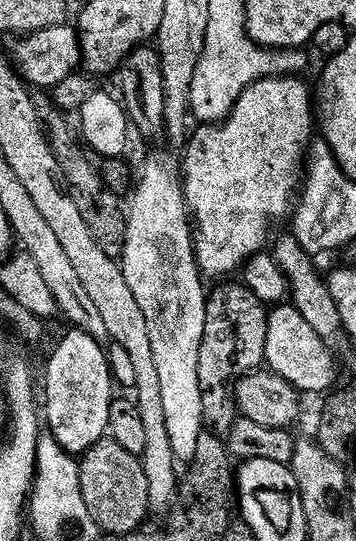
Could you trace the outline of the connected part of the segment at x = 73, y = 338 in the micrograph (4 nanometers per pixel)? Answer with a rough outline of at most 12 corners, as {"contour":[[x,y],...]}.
{"contour":[[77,329],[46,363],[44,423],[73,457],[110,430],[107,350]]}

